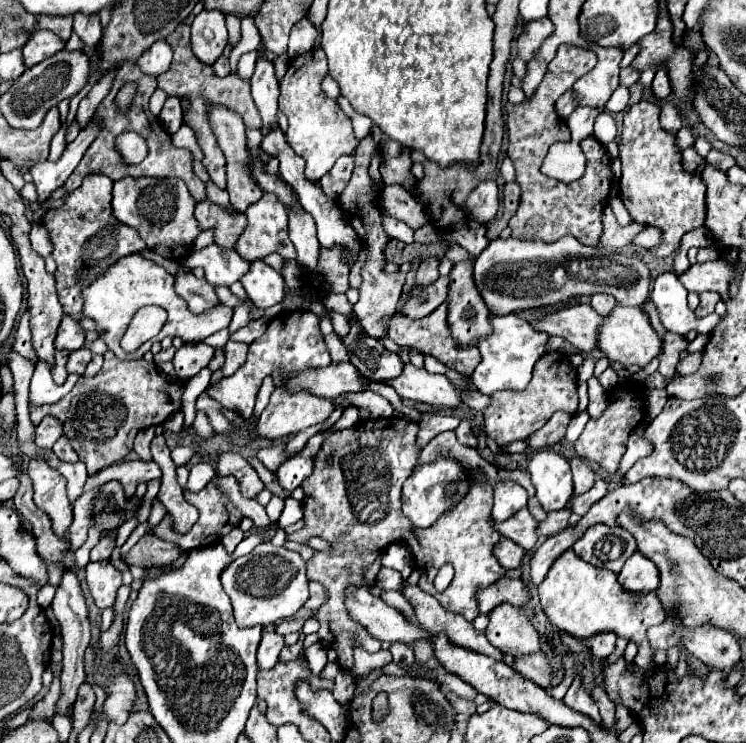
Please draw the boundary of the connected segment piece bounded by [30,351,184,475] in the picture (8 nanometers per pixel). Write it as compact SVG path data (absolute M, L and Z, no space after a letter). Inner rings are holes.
M110 351L104 353L104 365L94 377L80 377L74 389L64 395L62 407L60 401L54 405L30 405L30 419L34 425L42 421L44 415L56 415L60 419L60 409L66 411L64 435L70 439L74 451L80 455L80 461L86 465L88 475L96 475L98 471L122 461L132 451L132 441L140 429L148 429L152 425L162 425L168 415L182 407L182 381L164 381L154 363L144 359L140 361L120 361ZM94 395L108 395L110 399L90 399Z

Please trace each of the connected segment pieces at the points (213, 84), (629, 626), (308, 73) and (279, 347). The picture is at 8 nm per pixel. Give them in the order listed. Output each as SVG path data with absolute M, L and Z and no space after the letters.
M180 23L174 33L166 39L172 49L174 49L174 61L170 65L170 69L162 75L158 75L158 89L166 91L166 95L176 95L176 97L190 97L190 111L184 115L184 123L190 125L194 131L196 131L196 137L198 137L198 143L202 147L202 153L204 153L204 167L210 175L210 179L220 187L220 189L226 189L226 159L216 143L216 137L210 129L210 123L208 123L208 113L206 113L206 107L208 103L222 103L226 105L228 109L236 111L246 127L260 127L260 115L258 115L258 109L252 101L252 95L250 95L250 89L248 89L248 79L240 79L236 73L230 73L228 77L220 79L214 75L212 67L210 65L204 65L196 59L196 55L192 53L190 49L190 25L186 23Z
M568 549L552 563L546 579L538 585L538 597L542 611L548 615L550 623L556 625L560 631L566 631L568 635L578 639L588 639L596 633L614 631L618 637L636 641L636 663L639 667L654 669L646 630L666 619L666 613L654 591L648 595L632 595L618 585L616 575L612 571L584 563L572 549Z
M312 49L304 55L290 59L288 71L280 81L280 111L288 117L288 143L290 147L306 159L306 177L316 183L322 175L326 175L334 161L342 155L352 155L358 147L358 139L352 131L352 121L342 113L338 103L320 89L320 83L326 75L326 55L324 51Z
M292 311L292 313L278 315L276 319L270 321L266 333L250 345L248 359L246 359L244 367L238 369L232 377L220 379L220 383L216 383L214 387L208 387L208 393L218 403L222 403L222 407L240 409L242 419L248 419L254 411L256 395L260 391L264 377L268 377L276 367L284 367L284 377L288 379L302 369L326 367L328 363L332 363L318 323L320 323L320 319L312 311Z

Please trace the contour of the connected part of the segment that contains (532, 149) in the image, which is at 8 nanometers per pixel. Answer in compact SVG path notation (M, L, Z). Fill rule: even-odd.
M562 45L554 57L554 61L548 67L548 73L540 87L536 89L534 97L530 101L522 101L520 105L506 103L506 125L508 125L508 157L514 161L516 167L516 181L522 187L522 199L516 215L510 219L512 237L518 239L542 239L546 243L552 243L560 239L562 235L574 233L574 237L582 245L596 247L598 239L602 235L602 211L608 203L610 185L612 185L612 171L610 171L610 155L602 147L600 141L594 137L588 137L582 141L582 151L586 155L586 173L578 181L566 185L562 181L550 179L540 171L540 165L548 153L548 147L554 141L570 141L570 131L566 127L566 121L558 117L554 111L554 103L562 95L562 91L568 91L582 75L592 71L596 65L596 53L578 45Z

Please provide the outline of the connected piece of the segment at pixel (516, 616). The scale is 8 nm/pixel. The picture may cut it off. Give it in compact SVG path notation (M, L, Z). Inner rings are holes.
M500 603L492 609L492 613L488 613L488 619L490 623L486 627L486 639L502 653L510 653L516 657L540 651L538 631L532 627L520 607Z

